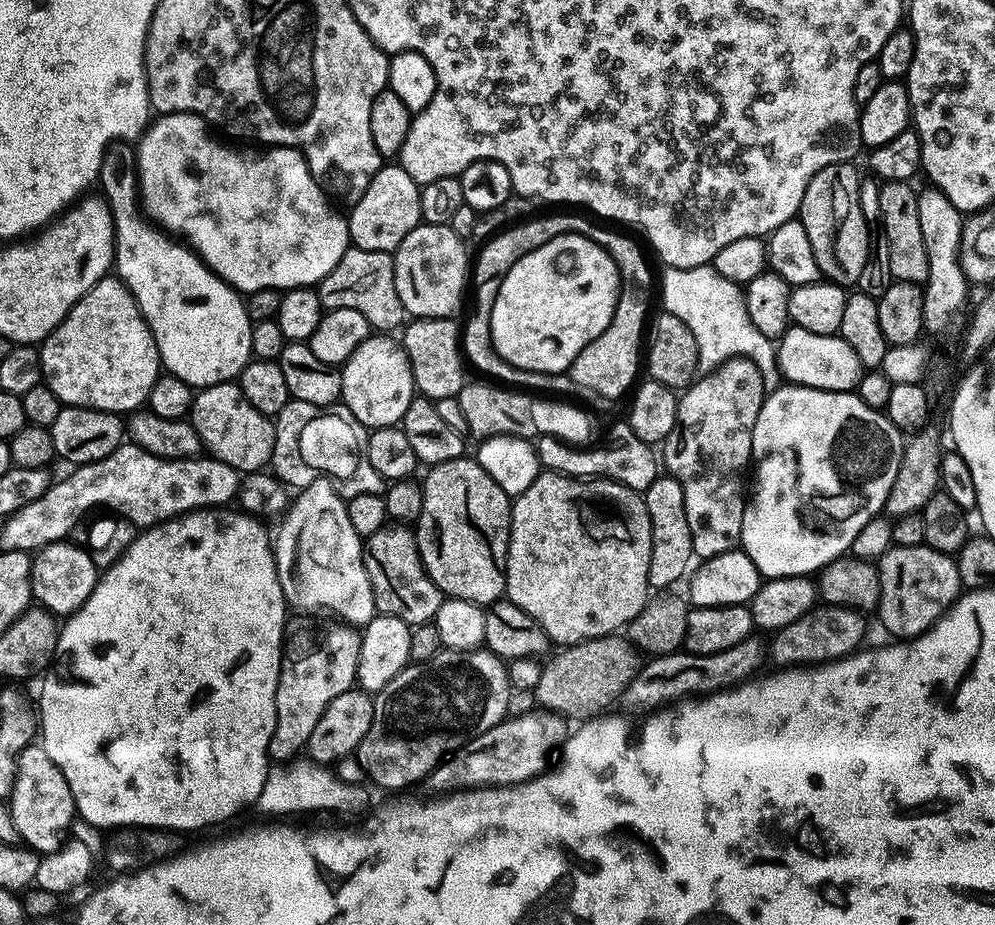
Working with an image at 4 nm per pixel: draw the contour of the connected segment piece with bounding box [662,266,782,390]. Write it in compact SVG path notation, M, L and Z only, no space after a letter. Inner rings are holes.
M669 268L664 271L664 304L663 311L674 314L674 318L682 318L686 326L690 326L690 334L694 334L694 342L698 342L698 358L700 368L711 370L719 364L733 360L735 356L747 356L758 366L764 379L765 389L781 387L780 364L776 361L777 345L766 338L750 322L750 314L746 311L744 288L730 282L730 278L722 278L715 268Z

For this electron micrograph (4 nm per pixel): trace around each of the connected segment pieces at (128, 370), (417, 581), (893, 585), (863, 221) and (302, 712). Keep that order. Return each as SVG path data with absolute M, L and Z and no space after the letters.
M115 274L103 276L103 278L72 307L70 314L66 314L64 321L44 339L39 345L39 349L40 361L42 362L42 374L44 375L42 383L54 392L59 398L61 405L64 406L93 408L94 410L106 410L107 412L115 412L117 414L131 414L143 409L145 405L147 405L150 390L154 386L157 378L162 374L162 365L160 355L158 354L158 346L154 342L154 334L150 330L150 326L146 322L146 318L142 314L138 302L134 298L134 294L130 294L128 287L123 284L122 281L120 281L120 277Z
M389 522L363 541L364 565L372 583L379 615L402 618L409 626L435 621L438 606L446 599L434 586L420 557L416 533L399 522Z
M922 543L918 546L893 546L878 558L880 569L880 597L874 609L880 615L880 624L892 638L911 638L921 636L927 628L931 628L945 610L961 595L962 585L955 559L947 552L939 552Z
M849 162L818 170L818 174L810 178L810 186L806 186L798 213L806 238L810 238L810 250L814 250L814 262L818 262L821 277L845 286L855 286L858 278L862 278L870 251L870 222L862 214L860 205L862 173L856 166Z
M296 614L284 626L284 652L280 655L280 677L276 691L276 732L270 738L268 755L273 761L287 762L299 757L305 751L318 718L346 690L356 684L358 670L358 650L360 649L360 632L353 625L336 618L321 618L316 614Z

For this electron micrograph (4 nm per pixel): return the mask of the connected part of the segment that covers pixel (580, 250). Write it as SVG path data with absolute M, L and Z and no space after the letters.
M564 233L558 238L550 238L550 242L538 247L538 250L533 250L530 254L518 258L518 262L514 262L514 266L510 266L506 278L502 278L502 286L498 290L498 298L494 298L494 306L490 314L490 330L492 331L494 350L503 360L522 370L567 373L568 367L574 362L574 358L578 358L578 354L582 354L582 350L586 346L590 346L590 342L594 342L594 338L598 338L598 334L602 334L610 326L619 302L620 287L620 276L615 262L602 246L590 242L590 238L574 233Z

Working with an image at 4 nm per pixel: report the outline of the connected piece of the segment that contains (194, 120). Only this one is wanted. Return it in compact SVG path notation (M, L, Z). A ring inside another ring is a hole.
M165 112L157 115L144 129L143 136L140 137L134 148L136 154L136 179L138 181L138 203L144 216L163 231L175 234L187 241L192 251L203 260L204 264L212 272L222 277L232 288L242 294L257 292L260 289L278 289L285 292L291 288L319 285L326 274L330 273L334 266L338 264L342 254L346 254L346 250L350 246L348 222L343 215L339 216L332 209L334 207L333 201L320 189L320 183L310 174L304 153L299 148L286 148L283 146L264 146L259 149L261 152L247 152L244 148L231 148L230 145L215 140L212 137L211 130L213 131L209 121L203 120L201 116L195 116L193 112Z

